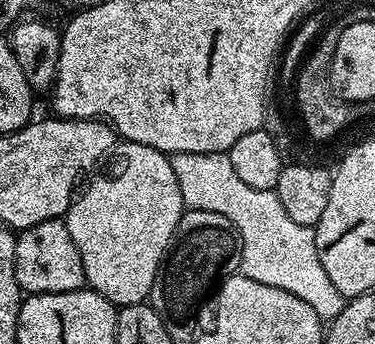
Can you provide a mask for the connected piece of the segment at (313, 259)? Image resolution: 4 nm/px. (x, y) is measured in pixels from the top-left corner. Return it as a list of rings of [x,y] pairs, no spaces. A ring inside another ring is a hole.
[[[175,153],[170,157],[170,162],[172,163],[172,171],[176,171],[176,183],[180,183],[182,204],[186,209],[216,211],[216,215],[224,215],[224,219],[228,219],[236,227],[238,238],[242,240],[241,276],[247,277],[248,279],[256,279],[256,283],[268,283],[268,287],[280,287],[280,291],[288,291],[292,295],[296,295],[296,299],[304,299],[304,303],[308,303],[312,307],[312,311],[316,311],[316,315],[321,317],[323,322],[329,323],[334,320],[336,315],[340,315],[340,311],[346,306],[348,299],[344,295],[340,295],[340,291],[336,291],[336,287],[332,287],[332,279],[328,279],[328,275],[324,271],[324,266],[320,264],[318,252],[316,251],[316,239],[314,238],[313,228],[308,225],[296,223],[293,219],[288,219],[288,211],[284,211],[284,203],[280,203],[280,199],[275,190],[256,191],[256,187],[248,187],[248,183],[243,183],[236,175],[236,171],[232,168],[232,163],[226,153]]]

